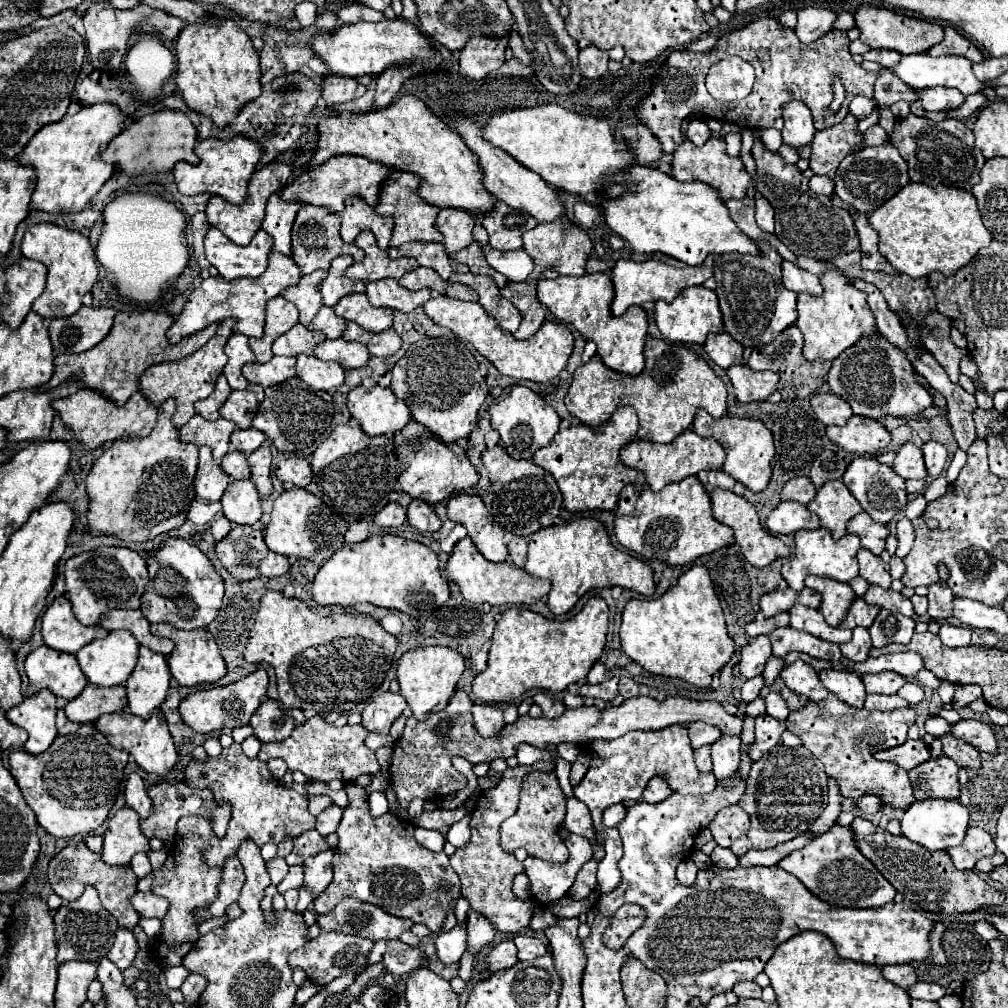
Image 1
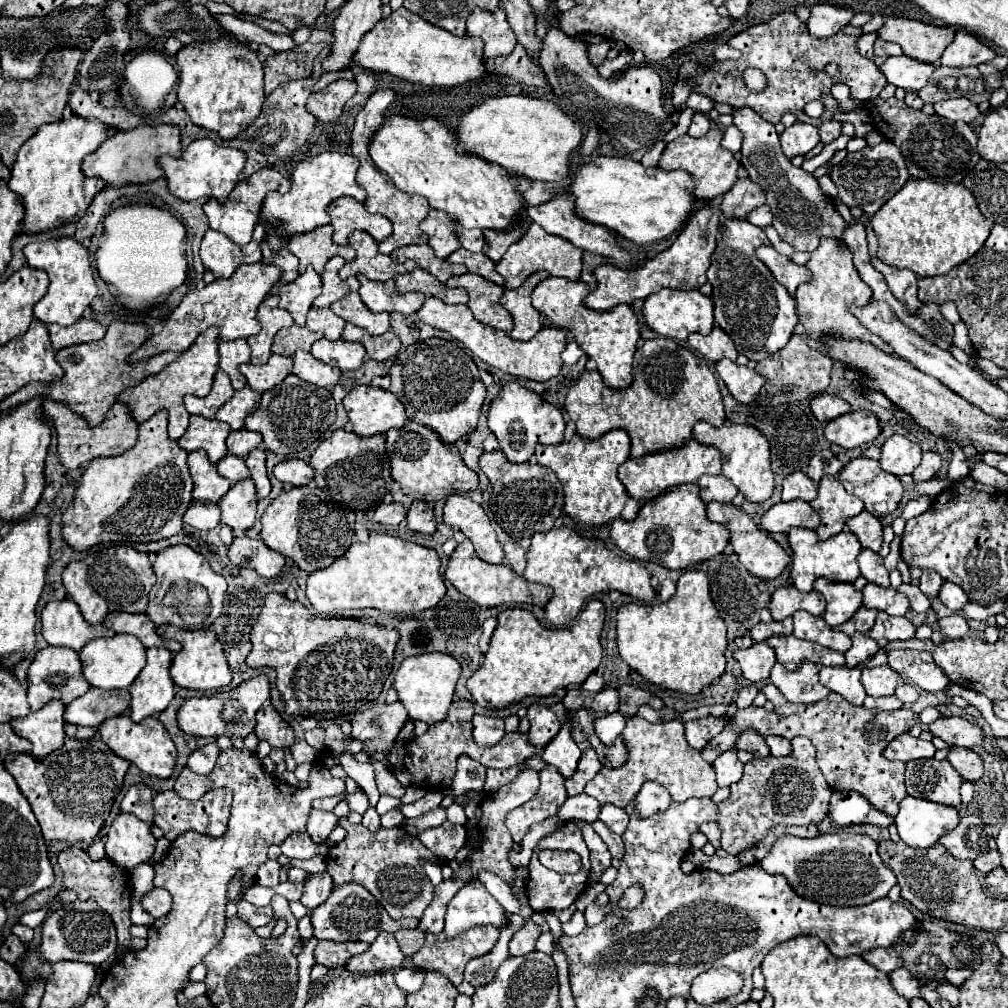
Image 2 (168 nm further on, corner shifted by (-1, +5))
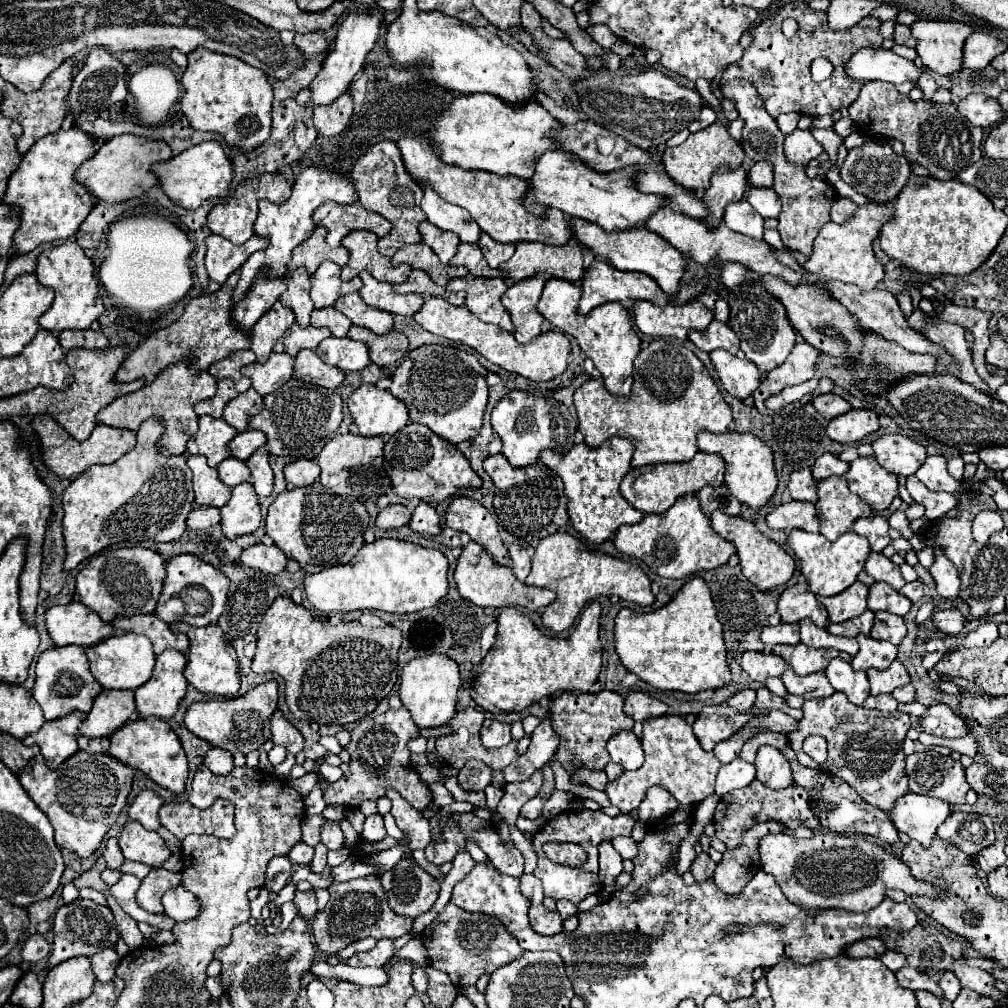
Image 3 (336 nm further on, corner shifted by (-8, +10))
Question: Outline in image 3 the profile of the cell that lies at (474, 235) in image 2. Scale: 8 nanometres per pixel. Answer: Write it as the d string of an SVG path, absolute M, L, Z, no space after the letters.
M422 185L424 197L422 197L422 211L428 215L428 221L438 225L444 231L452 231L460 237L464 243L478 243L480 229L476 221L466 213L462 207L456 207L452 203L446 203L430 185Z

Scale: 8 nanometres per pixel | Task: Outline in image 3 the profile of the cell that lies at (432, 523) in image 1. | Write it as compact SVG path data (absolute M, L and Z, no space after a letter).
M420 501L418 507L414 509L412 513L412 519L410 519L410 529L416 531L416 533L426 533L426 535L438 535L442 529L440 529L440 519L438 519L438 513L434 507L430 507L428 503Z

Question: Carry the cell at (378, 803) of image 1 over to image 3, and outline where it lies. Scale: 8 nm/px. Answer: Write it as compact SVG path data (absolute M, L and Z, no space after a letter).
M376 813L376 815L370 815L366 817L366 823L364 823L364 831L362 831L362 839L364 841L382 841L386 837L386 829L384 829L384 821L382 821L382 815Z

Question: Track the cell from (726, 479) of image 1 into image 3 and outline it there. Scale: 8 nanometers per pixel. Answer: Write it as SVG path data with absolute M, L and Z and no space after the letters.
M704 487L698 491L698 501L700 501L700 509L704 515L712 515L714 511L722 511L726 515L740 515L740 501L736 501L728 489L722 487Z

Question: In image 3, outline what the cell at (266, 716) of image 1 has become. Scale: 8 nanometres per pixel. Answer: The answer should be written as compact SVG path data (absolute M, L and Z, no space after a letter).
M280 711L274 713L270 723L272 723L272 741L274 741L274 745L286 747L292 755L298 755L304 749L304 737L300 735L300 731L292 723L288 723L284 719L284 715Z

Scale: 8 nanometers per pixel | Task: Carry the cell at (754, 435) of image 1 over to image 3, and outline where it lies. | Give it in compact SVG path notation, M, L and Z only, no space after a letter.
M700 431L698 449L704 453L722 455L722 459L726 463L726 487L732 493L732 497L736 497L740 503L748 505L750 509L760 509L774 495L778 479L774 473L772 451L768 451L764 441L758 441L758 437L752 437L750 433L712 435L708 431Z

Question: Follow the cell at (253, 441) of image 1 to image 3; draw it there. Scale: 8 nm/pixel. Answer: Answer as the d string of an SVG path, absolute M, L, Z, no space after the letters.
M248 429L248 431L244 431L244 433L238 433L238 435L228 443L228 447L230 447L232 457L236 457L236 459L240 459L240 461L246 461L246 459L248 459L258 447L262 447L264 443L266 443L264 433Z

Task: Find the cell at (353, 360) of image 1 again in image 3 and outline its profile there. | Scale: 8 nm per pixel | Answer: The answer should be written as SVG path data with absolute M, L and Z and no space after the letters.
M328 337L318 345L316 353L322 357L324 363L334 365L344 373L362 371L366 365L370 365L368 347L360 341L352 341L350 337L344 339Z

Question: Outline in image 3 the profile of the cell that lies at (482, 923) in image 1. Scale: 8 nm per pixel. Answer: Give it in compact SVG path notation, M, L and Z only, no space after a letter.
M452 901L424 929L422 943L428 951L430 965L434 969L448 973L452 983L458 989L476 985L480 975L490 975L498 967L508 965L510 961L516 961L518 957L524 955L524 949L518 945L516 937L512 937L506 931L500 919L492 915L484 915L484 913L472 913L472 919L470 919L470 913L452 905Z

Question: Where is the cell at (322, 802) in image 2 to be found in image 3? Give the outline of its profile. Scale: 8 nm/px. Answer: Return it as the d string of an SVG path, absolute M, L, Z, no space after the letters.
M400 707L396 711L380 713L372 719L360 721L352 729L352 739L346 745L350 753L350 769L344 773L336 783L324 787L324 801L328 805L340 805L348 809L360 809L362 801L378 801L386 795L388 789L394 789L406 799L414 809L422 811L420 807L428 807L432 803L432 793L426 783L420 781L416 769L410 765L410 749L408 741L418 737L418 727L414 725L410 713Z

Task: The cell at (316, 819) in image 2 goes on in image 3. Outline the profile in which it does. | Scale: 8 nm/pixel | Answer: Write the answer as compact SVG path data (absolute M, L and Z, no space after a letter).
M328 821L322 829L322 843L328 847L328 849L342 849L344 847L344 833L340 829L338 823L334 821Z

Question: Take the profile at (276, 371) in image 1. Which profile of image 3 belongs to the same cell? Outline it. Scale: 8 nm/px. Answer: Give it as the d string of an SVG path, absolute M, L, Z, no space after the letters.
M272 353L266 363L252 363L242 369L242 375L252 379L252 387L264 397L276 391L292 377L294 359L286 353Z

